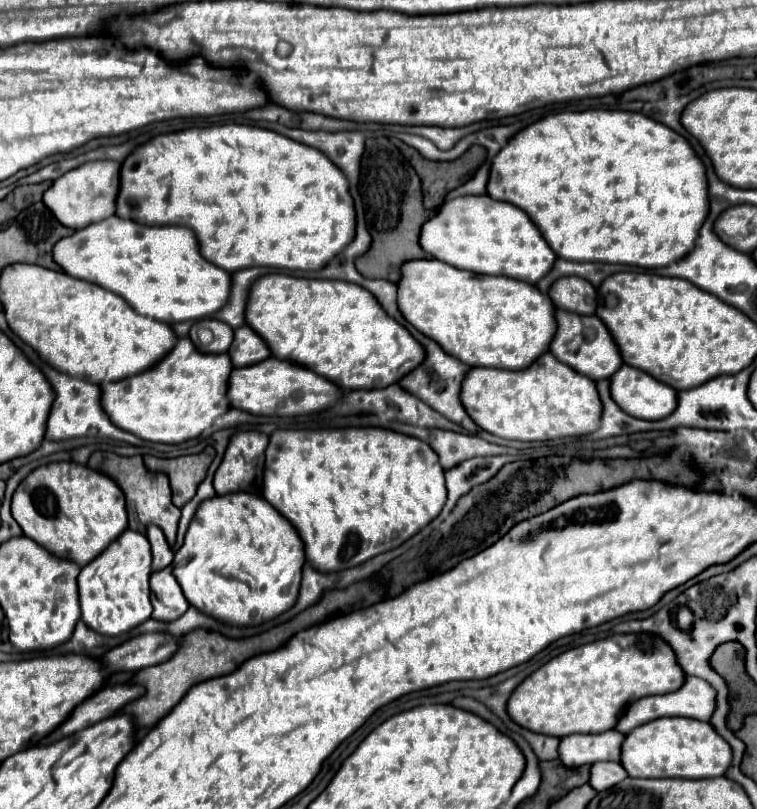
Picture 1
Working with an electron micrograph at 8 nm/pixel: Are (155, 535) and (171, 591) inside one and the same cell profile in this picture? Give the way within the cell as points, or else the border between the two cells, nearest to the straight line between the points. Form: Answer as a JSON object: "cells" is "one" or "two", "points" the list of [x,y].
{"cells":"two","points":[[152,571],[160,571],[163,570],[165,567],[172,566]]}

